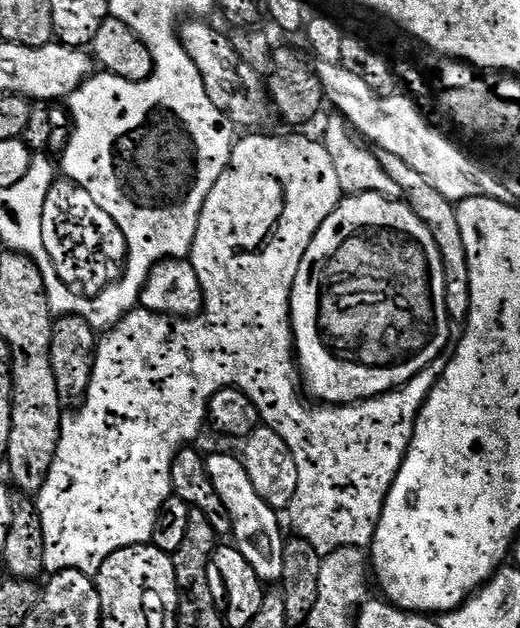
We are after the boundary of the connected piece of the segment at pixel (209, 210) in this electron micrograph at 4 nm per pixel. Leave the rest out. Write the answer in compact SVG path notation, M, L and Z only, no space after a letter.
M248 133L245 134L248 135L245 139L237 138L235 140L228 167L222 173L222 177L218 177L214 189L210 189L210 197L206 197L206 205L202 207L202 217L198 219L198 233L194 235L190 262L194 265L194 273L198 273L198 281L202 281L203 311L195 317L173 317L135 309L103 332L96 348L96 364L94 373L90 377L90 389L82 400L82 405L73 410L77 411L73 415L68 413L63 416L57 453L50 466L48 479L34 499L46 541L45 572L81 571L94 577L102 569L102 565L106 561L106 557L110 557L110 553L123 547L136 547L140 543L151 544L158 509L162 509L164 502L174 494L172 489L174 457L184 447L197 442L195 439L199 437L200 430L208 423L210 397L214 397L214 393L218 393L218 389L223 387L242 389L242 393L246 393L246 397L250 397L250 401L254 401L260 414L261 424L274 429L274 433L278 433L278 437L282 437L282 441L286 441L290 453L294 453L294 463L298 465L298 489L294 493L294 501L286 509L286 515L292 518L292 527L296 530L293 532L299 538L310 541L310 545L314 545L314 549L322 557L343 547L371 548L372 538L378 529L378 521L382 517L384 502L394 485L394 477L398 477L398 469L410 449L418 413L424 408L426 397L434 389L438 377L442 377L446 365L453 359L460 344L462 325L454 321L449 322L448 339L442 353L430 365L426 365L426 369L419 371L413 379L406 381L401 387L396 387L373 399L363 399L360 403L317 405L315 402L309 401L302 390L302 376L296 357L296 344L292 338L292 286L298 277L298 265L302 265L302 257L306 257L306 249L310 249L310 241L314 241L314 233L318 233L322 221L326 221L326 217L330 217L330 213L334 213L334 209L340 204L342 192L338 185L338 173L334 169L334 161L330 157L330 153L326 153L323 142L319 138L279 139L276 135L268 134L272 133Z

